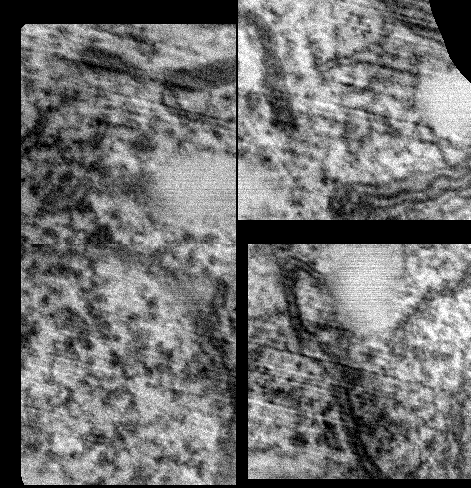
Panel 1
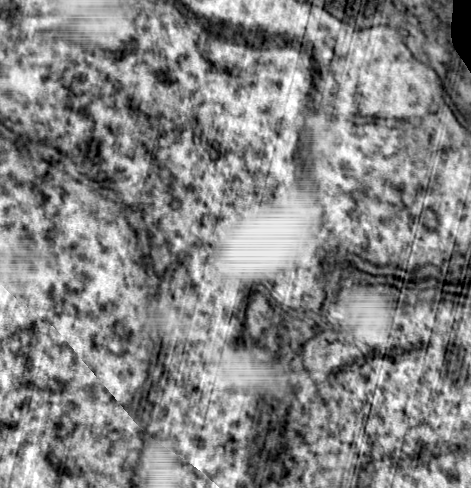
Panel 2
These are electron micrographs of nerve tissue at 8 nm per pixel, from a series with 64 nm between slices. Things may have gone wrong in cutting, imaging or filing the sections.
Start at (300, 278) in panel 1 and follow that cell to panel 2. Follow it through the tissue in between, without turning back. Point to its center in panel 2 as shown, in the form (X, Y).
(258, 315)

